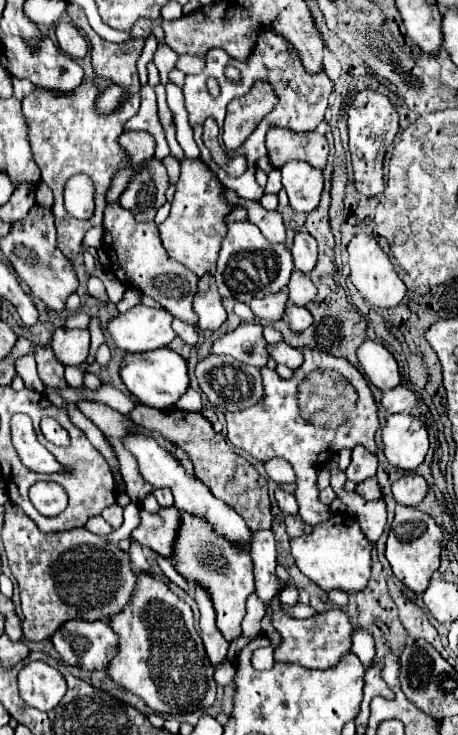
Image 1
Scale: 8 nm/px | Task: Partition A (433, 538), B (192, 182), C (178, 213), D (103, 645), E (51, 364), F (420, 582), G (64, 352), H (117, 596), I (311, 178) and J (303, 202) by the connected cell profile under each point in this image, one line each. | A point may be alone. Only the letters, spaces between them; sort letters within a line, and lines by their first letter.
A F
B C
D
E
G
H
I J

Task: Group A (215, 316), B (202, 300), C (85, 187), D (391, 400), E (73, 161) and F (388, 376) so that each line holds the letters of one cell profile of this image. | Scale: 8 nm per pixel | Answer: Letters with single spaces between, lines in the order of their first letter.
A B
C
D
E
F

